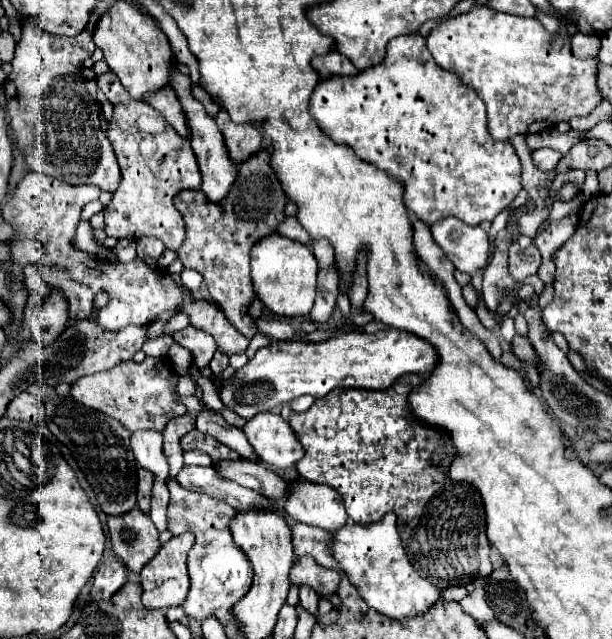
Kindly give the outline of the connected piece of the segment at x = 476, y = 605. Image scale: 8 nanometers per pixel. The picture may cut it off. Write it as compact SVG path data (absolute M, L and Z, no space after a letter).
M475 587L465 599L459 601L461 607L477 621L483 621L483 623L489 623L495 619L493 611L489 609L489 605L485 603L485 589L483 587Z

